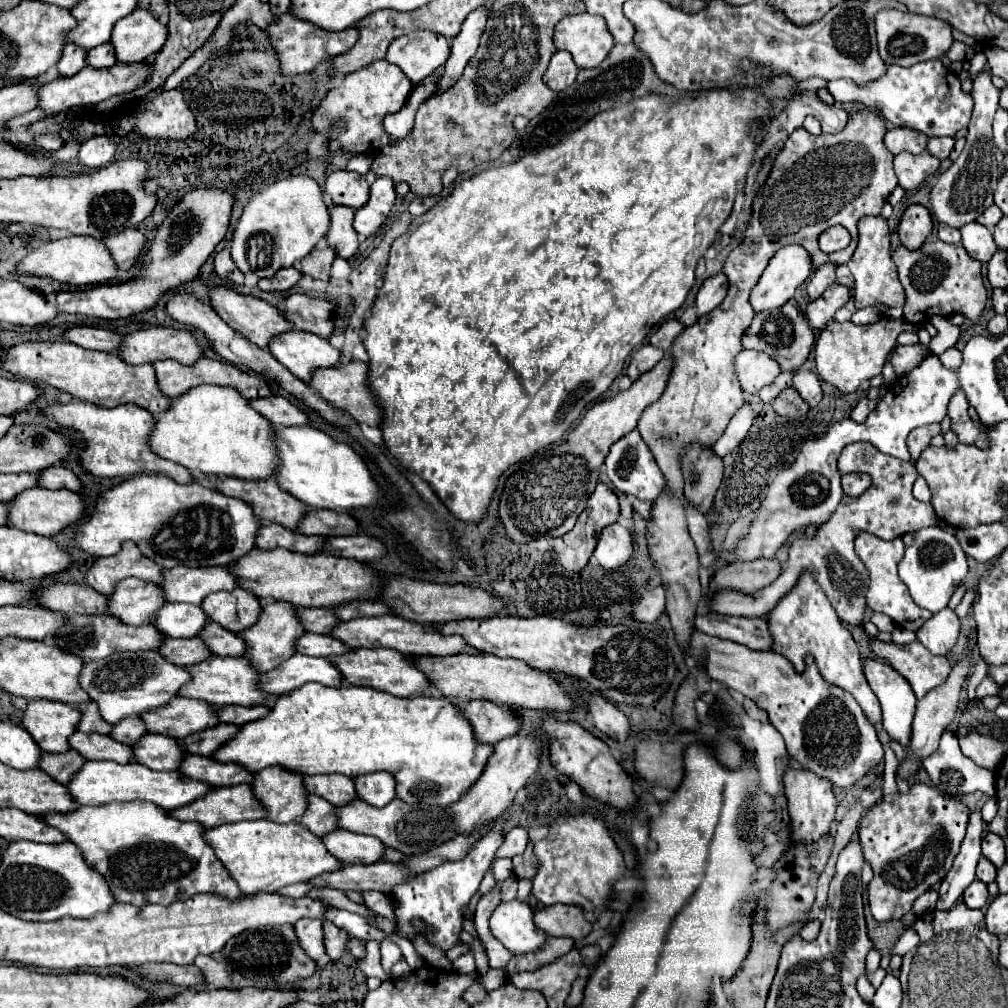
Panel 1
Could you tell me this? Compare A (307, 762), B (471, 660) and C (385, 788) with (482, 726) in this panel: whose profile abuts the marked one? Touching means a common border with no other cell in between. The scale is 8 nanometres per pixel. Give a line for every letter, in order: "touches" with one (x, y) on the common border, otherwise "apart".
A: touches (472, 729)
B: touches (488, 701)
C: apart

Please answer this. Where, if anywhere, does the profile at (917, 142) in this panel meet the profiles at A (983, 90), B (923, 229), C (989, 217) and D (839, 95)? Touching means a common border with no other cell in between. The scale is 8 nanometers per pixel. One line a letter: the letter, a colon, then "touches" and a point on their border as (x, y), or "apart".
A: apart
B: apart
C: apart
D: touches (911, 129)

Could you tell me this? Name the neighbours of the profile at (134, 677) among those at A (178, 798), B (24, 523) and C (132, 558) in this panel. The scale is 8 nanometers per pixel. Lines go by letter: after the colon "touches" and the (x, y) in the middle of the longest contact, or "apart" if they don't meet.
A: apart
B: apart
C: apart

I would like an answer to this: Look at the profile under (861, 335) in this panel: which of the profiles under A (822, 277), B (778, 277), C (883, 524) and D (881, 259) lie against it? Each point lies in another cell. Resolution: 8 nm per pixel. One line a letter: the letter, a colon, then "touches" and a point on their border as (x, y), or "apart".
A: apart
B: apart
C: apart
D: touches (891, 318)

